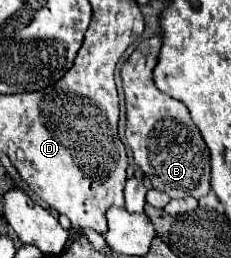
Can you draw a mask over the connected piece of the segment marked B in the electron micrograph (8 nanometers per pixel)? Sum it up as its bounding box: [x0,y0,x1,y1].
[121,35,211,197]

